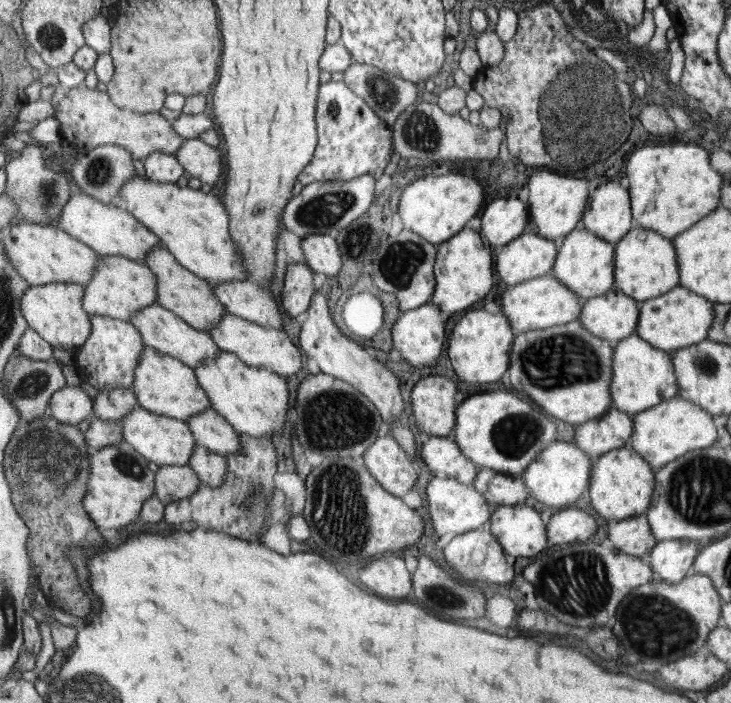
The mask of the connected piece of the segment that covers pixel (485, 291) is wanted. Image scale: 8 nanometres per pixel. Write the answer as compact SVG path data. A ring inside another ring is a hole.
M466 228L458 232L452 239L438 245L437 256L437 291L430 302L438 305L443 312L458 312L464 308L476 308L478 300L486 300L490 292L494 292L494 284L500 278L497 273L497 248L482 236L481 232Z

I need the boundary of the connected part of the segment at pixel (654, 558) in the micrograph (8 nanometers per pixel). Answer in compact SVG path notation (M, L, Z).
M676 539L657 541L647 559L663 581L677 583L688 574L688 570L692 570L692 562L697 556L698 541Z

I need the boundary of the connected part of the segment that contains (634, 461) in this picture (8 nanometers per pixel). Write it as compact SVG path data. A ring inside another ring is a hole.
M627 445L597 458L584 499L598 512L598 516L606 520L624 520L640 516L649 510L655 488L656 471L649 461Z

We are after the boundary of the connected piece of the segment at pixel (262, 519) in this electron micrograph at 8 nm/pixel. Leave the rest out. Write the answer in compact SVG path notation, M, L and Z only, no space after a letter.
M239 434L239 436L241 451L227 456L228 474L220 487L212 488L201 482L192 496L165 506L163 519L171 524L172 528L178 528L182 522L192 520L192 522L196 522L198 527L225 532L245 541L261 539L261 531L266 530L268 499L272 497L273 488L275 488L272 477L276 474L276 460L278 458L276 458L276 450L274 450L270 436L262 436L262 438L250 438L246 434Z

